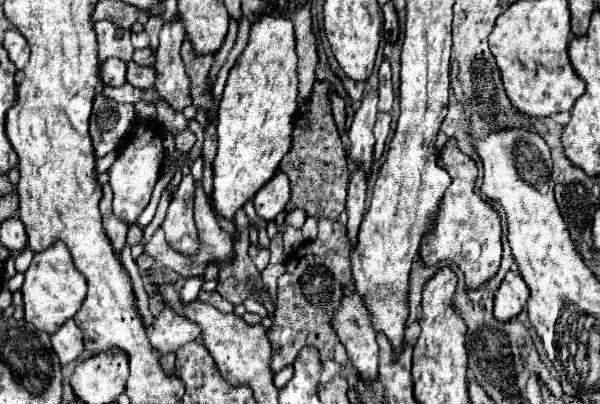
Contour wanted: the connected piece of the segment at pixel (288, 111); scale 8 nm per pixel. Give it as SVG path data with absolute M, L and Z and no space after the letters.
M273 16L251 24L247 48L229 72L217 114L217 156L213 160L211 198L215 214L221 218L233 220L255 196L253 206L257 216L265 222L273 222L289 202L289 178L283 172L277 172L277 168L283 156L291 150L291 132L299 110L297 84L293 24Z

